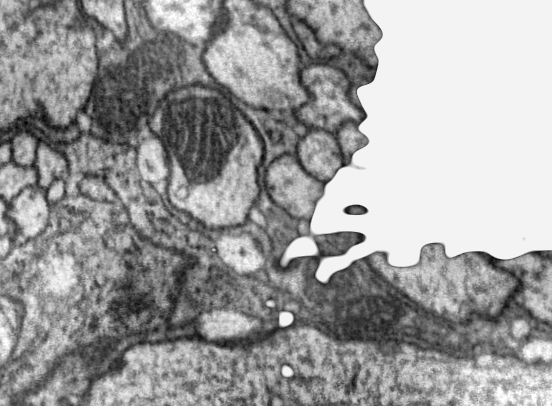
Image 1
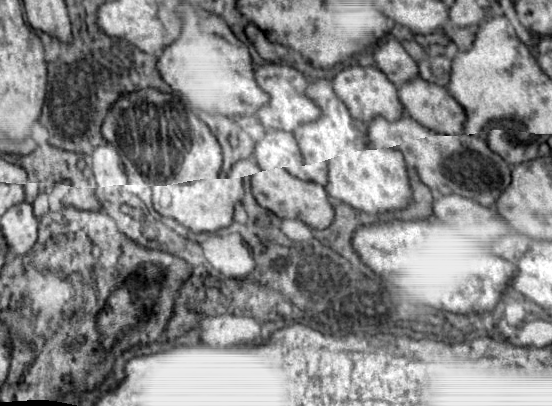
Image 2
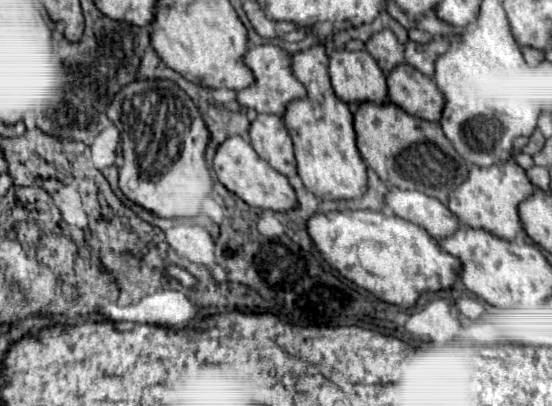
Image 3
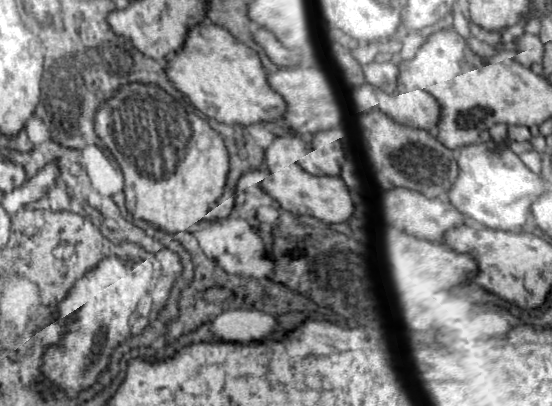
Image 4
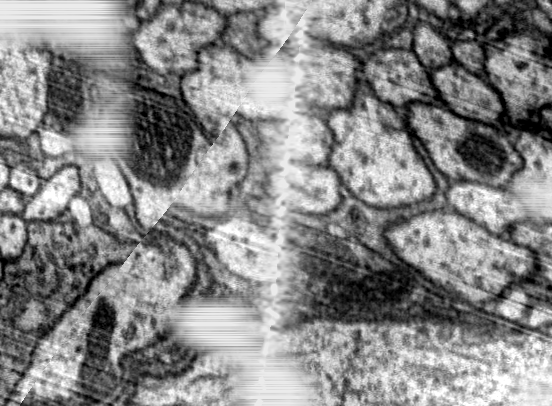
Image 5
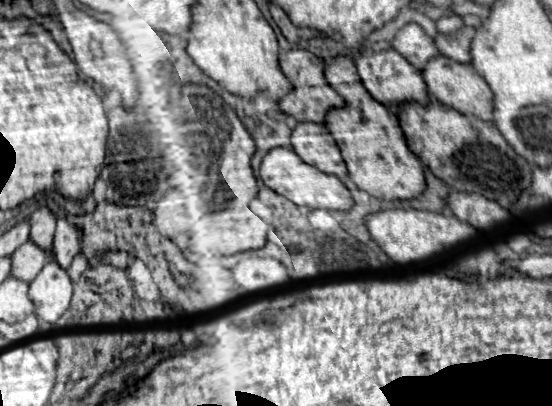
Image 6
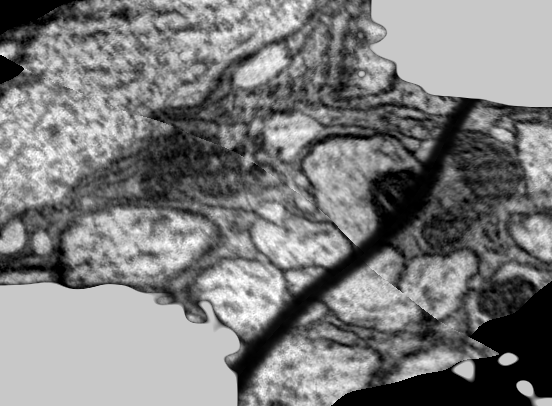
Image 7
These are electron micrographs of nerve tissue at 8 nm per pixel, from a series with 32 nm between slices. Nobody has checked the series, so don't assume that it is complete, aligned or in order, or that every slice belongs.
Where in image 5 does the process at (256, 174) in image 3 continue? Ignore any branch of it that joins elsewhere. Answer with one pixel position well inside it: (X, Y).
(312, 190)

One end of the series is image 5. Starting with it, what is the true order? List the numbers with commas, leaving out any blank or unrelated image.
5, 4, 7, 2, 1, 6, 3

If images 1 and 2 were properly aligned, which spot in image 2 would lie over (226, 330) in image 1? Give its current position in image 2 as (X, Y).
(219, 335)

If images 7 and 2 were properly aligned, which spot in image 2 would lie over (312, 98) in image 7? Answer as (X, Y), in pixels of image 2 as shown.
(202, 275)

